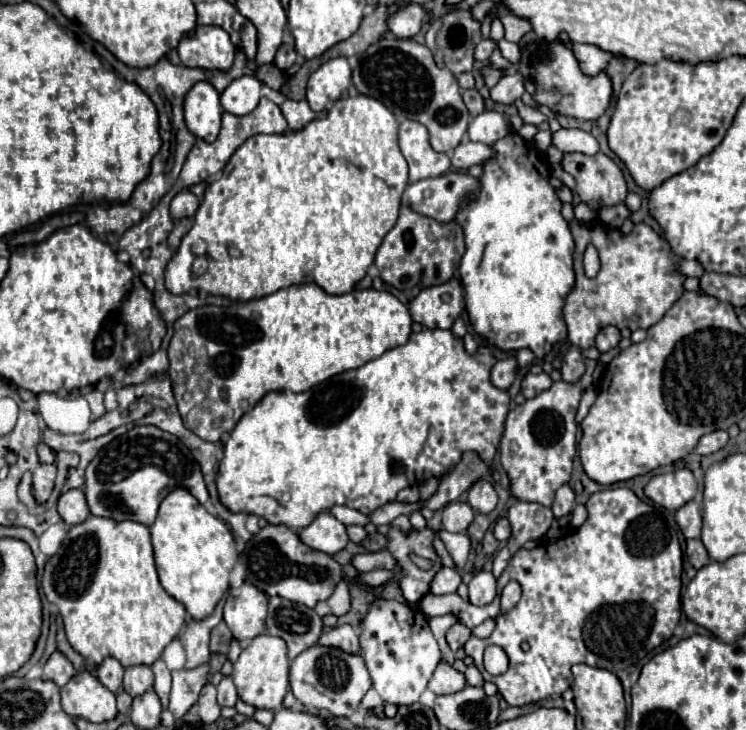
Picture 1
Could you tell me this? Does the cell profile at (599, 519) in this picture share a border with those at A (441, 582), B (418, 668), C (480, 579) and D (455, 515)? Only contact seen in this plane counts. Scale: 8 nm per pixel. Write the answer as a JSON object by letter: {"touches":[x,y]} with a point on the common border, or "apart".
{"A":{"touches":[442,594]},"B":{"touches":[422,613]},"C":{"touches":[488,602]},"D":"apart"}

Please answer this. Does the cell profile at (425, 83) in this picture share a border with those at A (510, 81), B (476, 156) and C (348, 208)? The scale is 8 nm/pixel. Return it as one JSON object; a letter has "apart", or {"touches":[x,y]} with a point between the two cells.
{"A":"apart","B":{"touches":[457,145]},"C":{"touches":[381,102]}}

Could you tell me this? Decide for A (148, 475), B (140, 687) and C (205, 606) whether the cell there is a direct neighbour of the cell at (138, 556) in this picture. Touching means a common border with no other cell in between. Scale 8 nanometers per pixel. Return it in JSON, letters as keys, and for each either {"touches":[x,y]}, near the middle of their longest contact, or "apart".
{"A":{"touches":[121,520]},"B":{"touches":[138,664]},"C":{"touches":[159,579]}}

